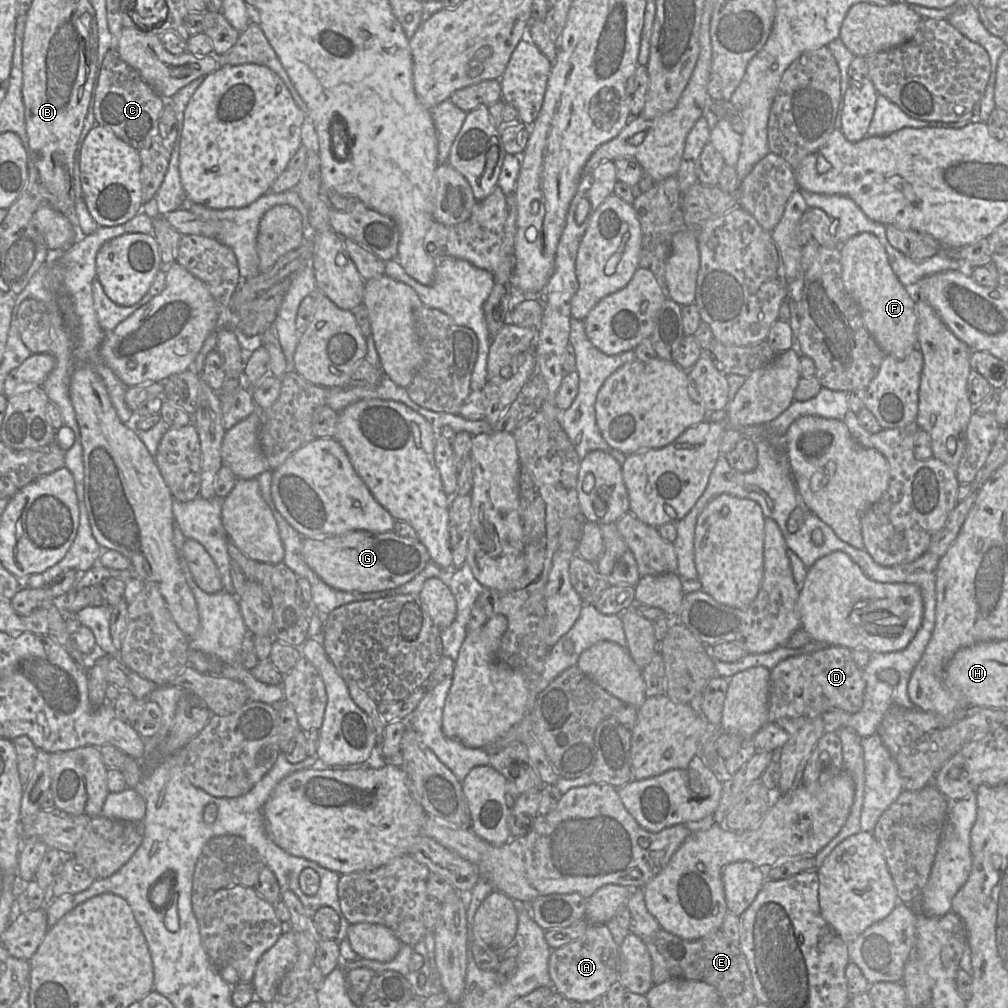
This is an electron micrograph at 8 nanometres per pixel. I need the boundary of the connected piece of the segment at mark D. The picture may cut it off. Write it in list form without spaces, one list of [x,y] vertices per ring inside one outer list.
[[[828,646],[813,653],[788,657],[771,670],[769,689],[769,721],[782,717],[821,715],[826,710],[843,710],[848,713],[858,712],[864,702],[866,683],[862,670],[852,659],[852,650],[847,647]]]

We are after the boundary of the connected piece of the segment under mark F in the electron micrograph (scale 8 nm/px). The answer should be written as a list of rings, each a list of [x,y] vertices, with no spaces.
[[[872,233],[852,236],[840,244],[839,251],[844,288],[858,306],[865,328],[886,355],[904,359],[917,346],[916,296],[898,280],[884,247]]]

